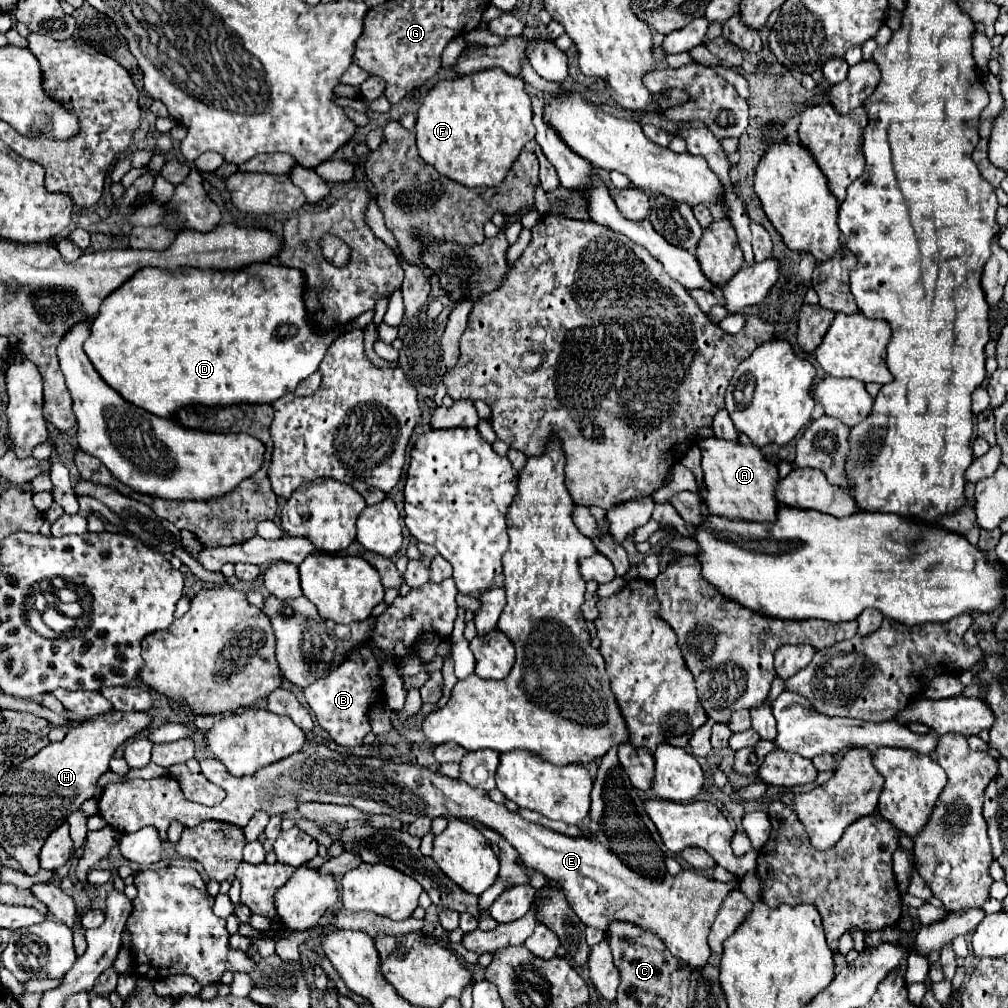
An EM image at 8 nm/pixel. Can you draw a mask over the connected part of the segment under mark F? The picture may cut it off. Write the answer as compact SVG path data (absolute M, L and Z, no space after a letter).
M486 68L452 80L436 82L418 110L414 132L418 154L426 164L434 166L440 174L446 174L448 178L460 182L462 186L478 188L498 186L504 180L524 144L534 138L536 128L532 124L532 104L524 88L524 80L506 74L502 68Z

